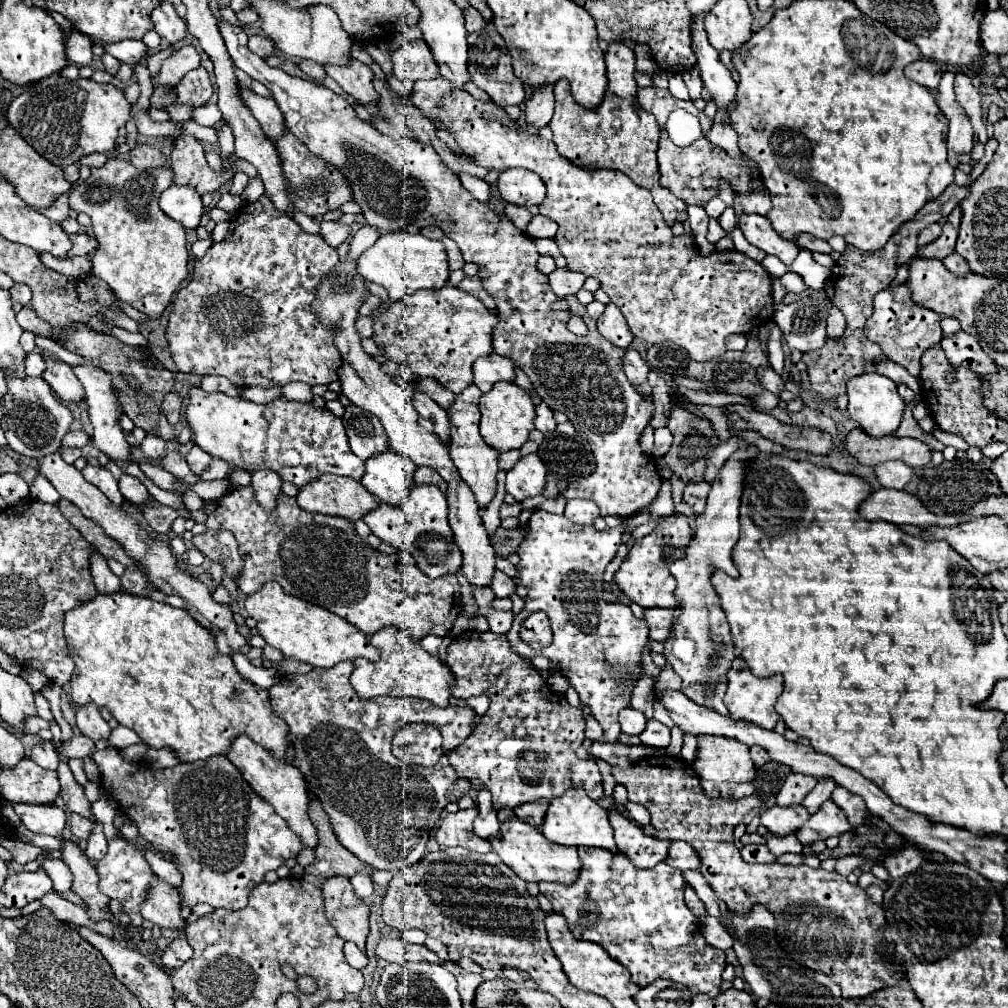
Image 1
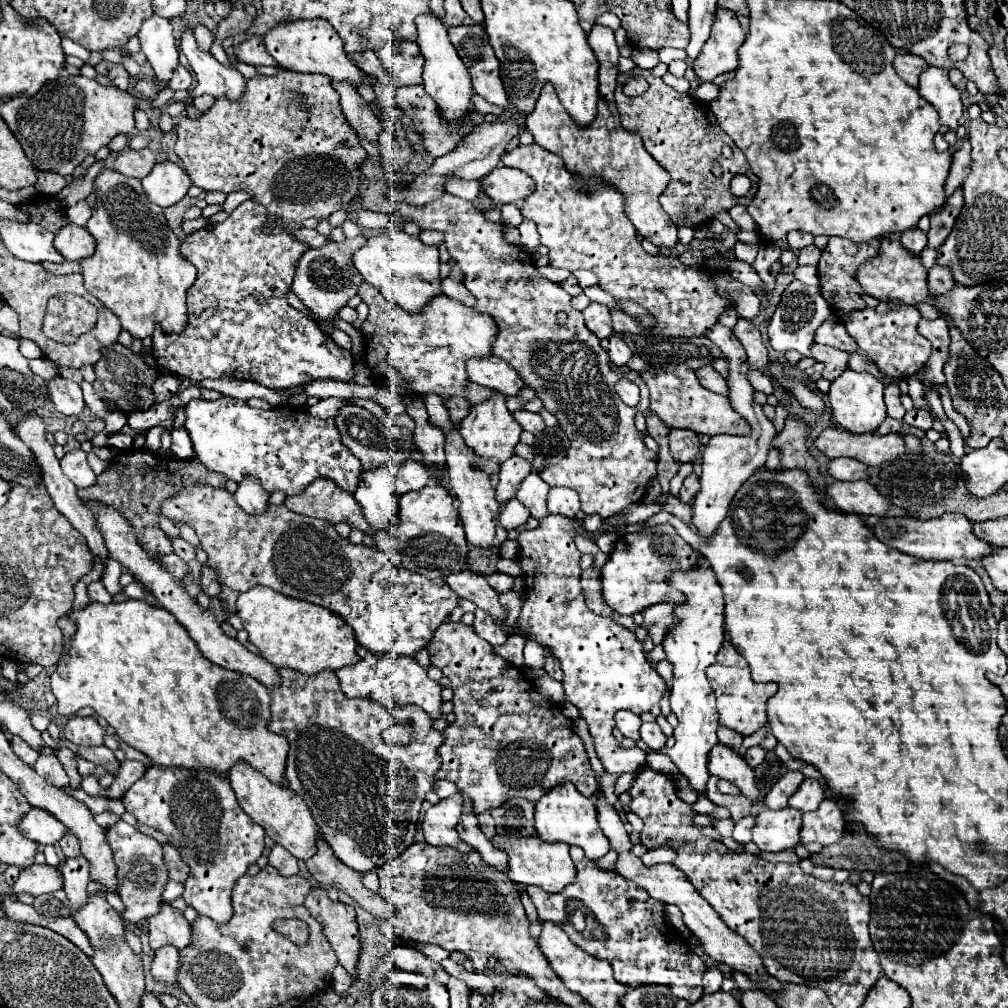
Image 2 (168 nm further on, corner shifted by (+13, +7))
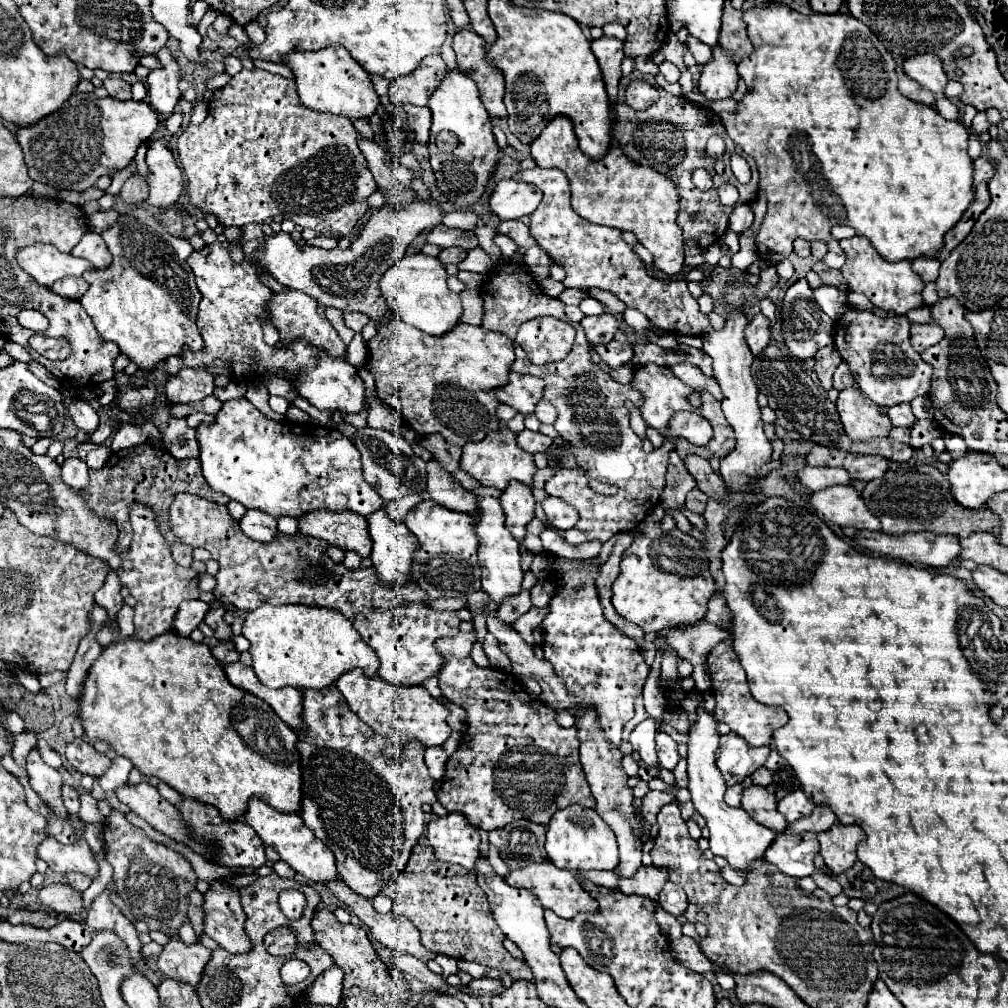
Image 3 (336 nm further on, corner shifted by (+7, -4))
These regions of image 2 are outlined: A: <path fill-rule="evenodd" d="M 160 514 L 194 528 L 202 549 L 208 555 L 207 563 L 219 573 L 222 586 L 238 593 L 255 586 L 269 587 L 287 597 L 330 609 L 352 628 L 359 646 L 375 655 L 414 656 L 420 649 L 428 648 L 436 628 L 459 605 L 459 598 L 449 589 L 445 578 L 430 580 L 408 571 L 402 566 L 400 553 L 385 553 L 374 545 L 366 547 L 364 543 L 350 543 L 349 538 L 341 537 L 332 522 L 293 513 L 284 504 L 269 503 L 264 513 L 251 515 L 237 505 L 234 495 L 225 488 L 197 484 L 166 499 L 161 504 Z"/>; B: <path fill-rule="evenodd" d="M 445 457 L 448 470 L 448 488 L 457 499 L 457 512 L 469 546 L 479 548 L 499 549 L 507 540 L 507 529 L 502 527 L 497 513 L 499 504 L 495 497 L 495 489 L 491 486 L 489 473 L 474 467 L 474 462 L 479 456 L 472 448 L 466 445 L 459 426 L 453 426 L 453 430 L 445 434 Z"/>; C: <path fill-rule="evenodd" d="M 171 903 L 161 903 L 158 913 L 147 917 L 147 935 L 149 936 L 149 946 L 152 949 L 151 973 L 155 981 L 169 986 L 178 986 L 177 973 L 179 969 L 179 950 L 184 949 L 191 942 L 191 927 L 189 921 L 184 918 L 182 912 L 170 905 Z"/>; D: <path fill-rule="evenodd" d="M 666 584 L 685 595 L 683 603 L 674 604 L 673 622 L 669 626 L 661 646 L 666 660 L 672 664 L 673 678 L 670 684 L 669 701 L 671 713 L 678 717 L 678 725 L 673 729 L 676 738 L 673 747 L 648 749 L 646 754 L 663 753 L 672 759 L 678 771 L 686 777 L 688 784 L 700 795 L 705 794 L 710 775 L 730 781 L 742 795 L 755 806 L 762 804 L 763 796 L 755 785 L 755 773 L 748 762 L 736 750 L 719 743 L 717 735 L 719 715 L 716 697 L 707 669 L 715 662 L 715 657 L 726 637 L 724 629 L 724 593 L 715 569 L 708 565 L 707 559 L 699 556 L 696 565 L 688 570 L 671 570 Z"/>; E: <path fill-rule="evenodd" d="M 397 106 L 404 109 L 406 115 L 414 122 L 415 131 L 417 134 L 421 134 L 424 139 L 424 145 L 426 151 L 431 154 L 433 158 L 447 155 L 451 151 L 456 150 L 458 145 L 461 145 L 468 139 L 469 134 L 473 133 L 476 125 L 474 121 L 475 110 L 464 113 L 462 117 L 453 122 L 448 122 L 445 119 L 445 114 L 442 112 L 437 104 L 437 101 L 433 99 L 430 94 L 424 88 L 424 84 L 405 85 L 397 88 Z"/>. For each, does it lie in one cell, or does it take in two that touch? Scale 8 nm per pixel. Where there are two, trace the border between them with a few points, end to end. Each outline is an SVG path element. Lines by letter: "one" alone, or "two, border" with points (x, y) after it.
A: one
B: one
C: two, border (178, 950), (172, 944), (164, 944), (153, 952)
D: two, border (718, 743), (708, 751), (706, 765), (710, 774)
E: one

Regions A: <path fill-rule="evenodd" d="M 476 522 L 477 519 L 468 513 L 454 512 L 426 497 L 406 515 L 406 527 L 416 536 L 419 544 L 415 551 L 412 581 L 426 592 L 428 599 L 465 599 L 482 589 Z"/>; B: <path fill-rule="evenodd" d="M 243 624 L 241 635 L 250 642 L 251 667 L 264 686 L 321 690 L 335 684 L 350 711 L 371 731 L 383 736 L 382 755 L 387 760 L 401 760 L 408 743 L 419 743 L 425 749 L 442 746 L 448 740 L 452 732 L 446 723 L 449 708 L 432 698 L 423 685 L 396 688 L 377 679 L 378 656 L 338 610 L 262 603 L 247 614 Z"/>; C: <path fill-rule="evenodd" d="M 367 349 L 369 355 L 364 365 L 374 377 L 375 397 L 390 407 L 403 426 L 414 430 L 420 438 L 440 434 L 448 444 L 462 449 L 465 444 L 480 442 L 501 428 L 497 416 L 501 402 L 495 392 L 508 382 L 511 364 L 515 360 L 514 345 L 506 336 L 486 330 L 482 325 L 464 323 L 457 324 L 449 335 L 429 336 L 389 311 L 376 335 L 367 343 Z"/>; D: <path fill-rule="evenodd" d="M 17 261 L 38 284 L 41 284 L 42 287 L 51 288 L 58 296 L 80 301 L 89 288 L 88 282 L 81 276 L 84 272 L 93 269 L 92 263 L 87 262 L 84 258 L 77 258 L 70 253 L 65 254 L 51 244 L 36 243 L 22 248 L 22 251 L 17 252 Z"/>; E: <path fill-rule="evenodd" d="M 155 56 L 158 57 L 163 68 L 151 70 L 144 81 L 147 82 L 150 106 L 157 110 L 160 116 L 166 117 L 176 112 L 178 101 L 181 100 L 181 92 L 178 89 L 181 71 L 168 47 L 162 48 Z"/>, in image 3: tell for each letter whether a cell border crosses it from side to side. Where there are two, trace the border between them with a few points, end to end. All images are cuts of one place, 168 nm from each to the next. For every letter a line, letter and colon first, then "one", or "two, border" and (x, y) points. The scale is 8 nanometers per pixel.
A: one
B: two, border (376, 675), (368, 676), (358, 668), (353, 668), (345, 671), (335, 683)
C: one
D: two, border (80, 277), (73, 275), (62, 277), (51, 287)
E: one

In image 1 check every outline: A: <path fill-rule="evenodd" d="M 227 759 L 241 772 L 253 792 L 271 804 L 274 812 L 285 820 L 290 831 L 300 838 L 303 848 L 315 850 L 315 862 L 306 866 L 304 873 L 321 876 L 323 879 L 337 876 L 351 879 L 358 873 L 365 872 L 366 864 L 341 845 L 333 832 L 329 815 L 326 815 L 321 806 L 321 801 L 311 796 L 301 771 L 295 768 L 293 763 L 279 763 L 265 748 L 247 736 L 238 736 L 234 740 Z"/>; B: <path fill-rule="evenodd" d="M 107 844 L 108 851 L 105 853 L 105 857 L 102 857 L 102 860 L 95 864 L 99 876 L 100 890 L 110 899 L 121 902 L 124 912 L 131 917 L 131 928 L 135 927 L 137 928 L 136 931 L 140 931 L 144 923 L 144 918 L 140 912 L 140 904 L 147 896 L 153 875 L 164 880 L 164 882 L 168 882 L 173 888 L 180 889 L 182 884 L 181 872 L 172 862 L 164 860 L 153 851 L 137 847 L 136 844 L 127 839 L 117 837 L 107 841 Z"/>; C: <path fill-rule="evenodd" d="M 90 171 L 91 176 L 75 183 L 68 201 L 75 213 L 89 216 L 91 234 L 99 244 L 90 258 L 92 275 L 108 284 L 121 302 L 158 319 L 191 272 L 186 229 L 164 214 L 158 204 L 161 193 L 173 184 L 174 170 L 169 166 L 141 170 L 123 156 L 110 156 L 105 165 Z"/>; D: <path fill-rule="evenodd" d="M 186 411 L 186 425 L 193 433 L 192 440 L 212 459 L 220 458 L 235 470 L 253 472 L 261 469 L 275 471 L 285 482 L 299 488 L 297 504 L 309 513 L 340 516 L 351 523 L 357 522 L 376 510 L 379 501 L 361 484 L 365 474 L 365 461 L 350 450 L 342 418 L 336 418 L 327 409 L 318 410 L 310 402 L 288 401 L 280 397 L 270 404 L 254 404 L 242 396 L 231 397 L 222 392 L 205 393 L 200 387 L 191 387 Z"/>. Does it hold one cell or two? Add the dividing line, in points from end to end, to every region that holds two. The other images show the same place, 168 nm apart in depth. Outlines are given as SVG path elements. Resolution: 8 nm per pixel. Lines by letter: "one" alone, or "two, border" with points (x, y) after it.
A: two, border (312, 796), (308, 803), (307, 812), (318, 837), (315, 849)
B: two, border (137, 849), (144, 854), (154, 874)
C: one
D: two, border (359, 481), (351, 477), (324, 473), (299, 488)

